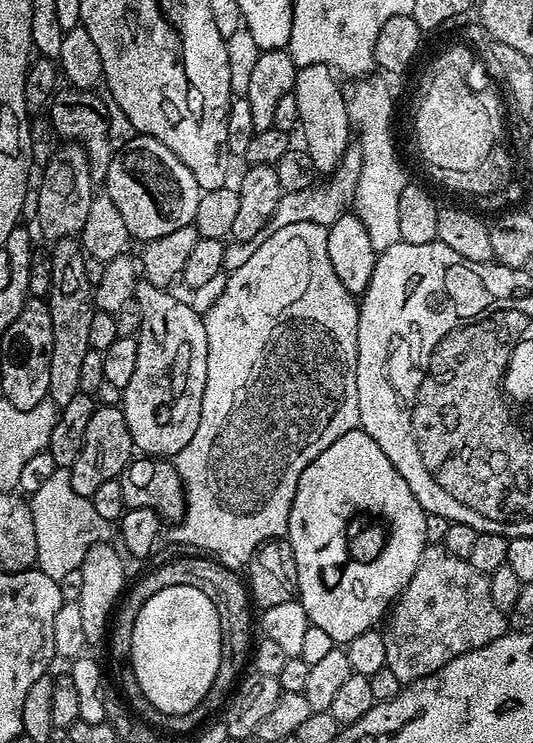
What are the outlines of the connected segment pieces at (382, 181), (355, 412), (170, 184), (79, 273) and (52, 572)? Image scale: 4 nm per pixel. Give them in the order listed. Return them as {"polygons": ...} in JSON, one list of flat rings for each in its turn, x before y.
{"polygons":[[[372,74,360,78,346,92,348,101,348,123,360,135,358,147,362,154,362,170,358,174,358,186,354,201,354,214,366,226,370,234,370,246,379,254,390,246,401,243,398,234,398,201,404,187,410,183,404,177,404,168,400,165,400,156,396,153,396,144,392,141,392,92,388,84,379,75]],[[294,222,294,226,267,233,247,262,227,273,220,297,203,313,208,347,206,390,198,430,174,457,184,483,185,506,184,518,173,527,170,540,224,557,233,570,248,565,267,540,287,537,290,506,302,470,330,442,360,427,356,381,360,305,330,266,327,237,327,227,314,222]],[[137,134,113,155,108,163,106,187,106,195,118,208,118,214,122,214,129,237,137,236,140,242,182,230,182,226,196,219,201,191,198,182,194,182,194,174,152,136]],[[60,238,50,248,50,290,46,303,50,322,54,322,54,346,50,354,50,386,48,399,57,409,64,408,70,398,80,391,78,377,82,361,90,348,90,318,94,311,92,290,94,285,86,278,85,251,76,238]],[[57,468,54,474,50,474,42,487,31,493,30,503,36,539,35,567,58,581,70,570,79,568,89,548,101,539,102,522,91,503,85,502,70,486,70,471,67,468]]]}

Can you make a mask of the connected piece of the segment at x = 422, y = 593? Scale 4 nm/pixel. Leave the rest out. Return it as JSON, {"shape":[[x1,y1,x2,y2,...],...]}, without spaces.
{"shape":[[442,546,425,547,422,558,414,570,414,578,396,597,396,603,387,617,384,641,386,642,386,668,407,686,413,680,421,680,434,674,446,662,466,654,470,650,478,650,509,631,510,624,506,613,494,606,494,598,490,598,490,582,468,560,450,554]]}

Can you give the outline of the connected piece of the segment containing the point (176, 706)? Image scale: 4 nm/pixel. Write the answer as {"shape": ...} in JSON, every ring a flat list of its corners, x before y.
{"shape":[[165,583,157,587,150,598,138,610,138,618,134,622,134,634,130,649,130,665,132,676,140,687,139,695,156,706,164,715,182,715,194,710,214,686,214,678,218,674,219,659,222,655,222,629,219,625,218,612,214,603,194,586]]}

